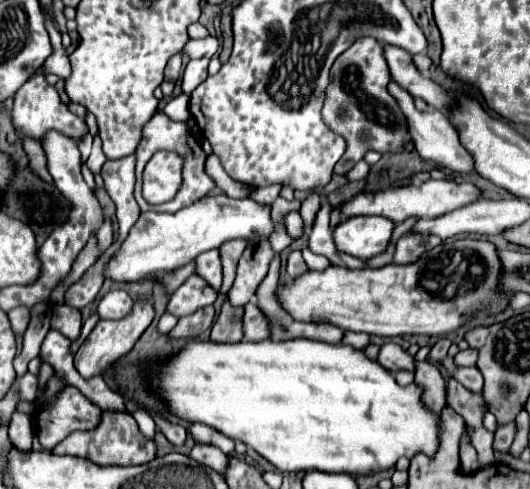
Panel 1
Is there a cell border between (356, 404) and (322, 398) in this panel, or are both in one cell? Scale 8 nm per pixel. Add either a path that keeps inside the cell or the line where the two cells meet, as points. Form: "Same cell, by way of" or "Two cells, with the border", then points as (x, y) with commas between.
Same cell, by way of (340, 409)

